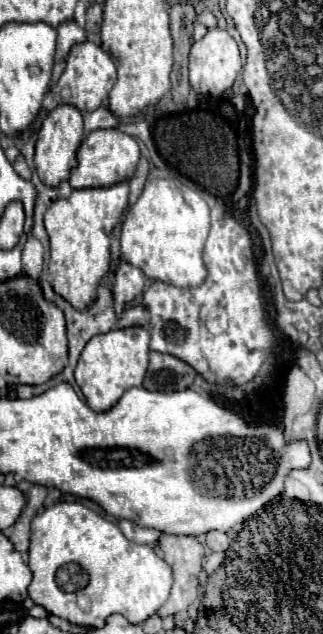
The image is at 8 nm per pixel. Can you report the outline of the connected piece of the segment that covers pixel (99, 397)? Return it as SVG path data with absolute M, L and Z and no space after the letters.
M144 327L112 329L88 341L84 353L78 359L74 377L86 397L86 403L96 413L104 413L112 409L120 401L126 389L142 385L148 369L148 343L150 343L150 335Z

